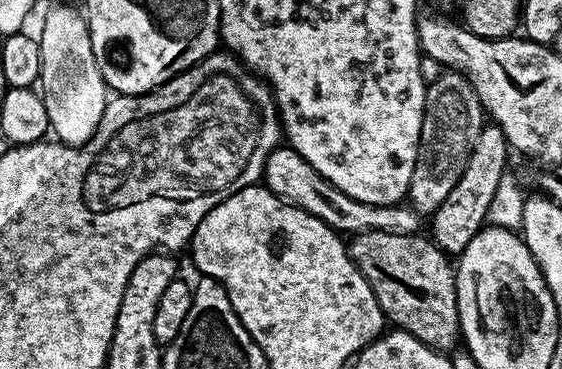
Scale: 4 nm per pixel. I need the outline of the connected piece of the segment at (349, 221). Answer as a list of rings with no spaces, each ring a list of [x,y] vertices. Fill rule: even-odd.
[[[279,145],[268,157],[266,167],[262,171],[264,186],[274,195],[279,195],[285,202],[293,207],[304,209],[320,221],[324,221],[333,231],[339,233],[357,233],[360,231],[391,231],[401,235],[416,235],[423,230],[424,219],[419,212],[410,205],[368,205],[348,197],[348,193],[340,193],[336,185],[332,185],[296,149],[288,145]]]

